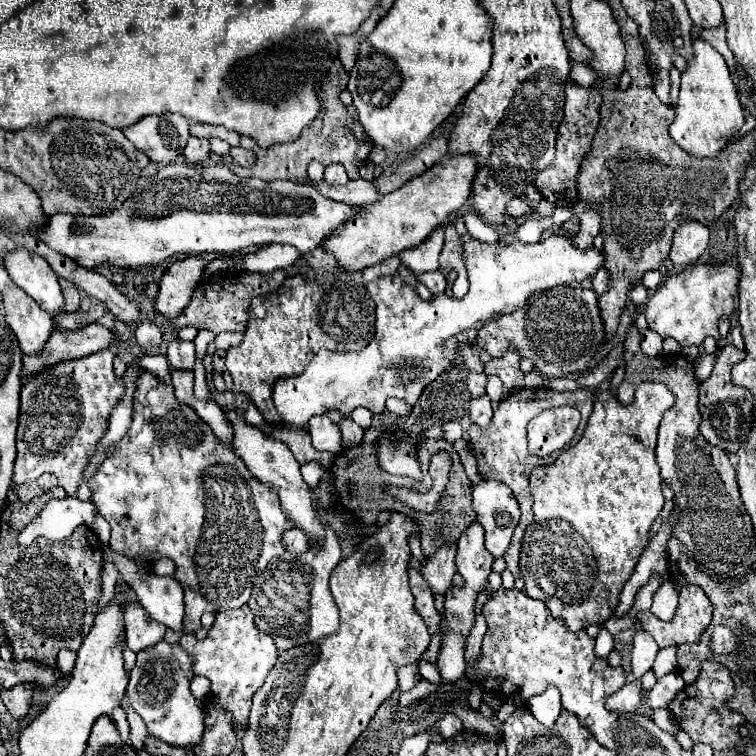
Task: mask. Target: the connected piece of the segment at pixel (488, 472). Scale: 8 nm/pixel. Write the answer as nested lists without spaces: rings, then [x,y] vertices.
[[[526,387],[518,389],[518,391],[510,393],[504,401],[500,401],[488,429],[480,429],[480,427],[472,425],[470,431],[468,431],[470,447],[474,457],[476,457],[476,463],[478,463],[478,475],[484,481],[494,479],[494,481],[506,483],[512,489],[514,497],[518,499],[518,505],[520,505],[520,511],[522,511],[520,523],[516,525],[516,531],[512,535],[512,543],[510,543],[508,551],[504,553],[504,561],[506,561],[506,565],[508,565],[508,569],[510,569],[510,573],[514,577],[520,577],[520,567],[518,567],[520,545],[522,545],[524,529],[532,521],[532,495],[530,495],[530,489],[528,489],[528,475],[538,465],[550,465],[561,453],[561,451],[555,451],[548,457],[536,457],[536,455],[528,453],[526,425],[540,411],[550,409],[550,407],[558,407],[558,405],[574,405],[582,413],[582,421],[580,421],[580,425],[576,429],[576,431],[579,431],[580,440],[586,428],[586,421],[588,421],[590,413],[592,413],[592,405],[594,405],[594,393],[590,389],[576,389],[576,391],[566,391],[566,393],[558,393],[558,391],[552,391],[552,389],[526,389]]]

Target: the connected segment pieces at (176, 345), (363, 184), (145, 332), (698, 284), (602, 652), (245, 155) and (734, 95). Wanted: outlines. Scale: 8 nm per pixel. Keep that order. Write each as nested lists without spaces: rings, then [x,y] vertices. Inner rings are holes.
[[[180,339],[170,341],[170,345],[168,345],[168,361],[176,369],[192,371],[194,363],[196,363],[194,343],[192,341],[180,341]]]
[[[362,177],[356,181],[348,181],[346,185],[328,185],[322,181],[316,189],[328,199],[344,201],[344,203],[350,203],[356,207],[376,203],[376,199],[382,197],[382,193],[376,189],[376,185],[372,181],[362,179]]]
[[[140,321],[138,327],[136,327],[136,341],[138,341],[138,345],[140,345],[142,349],[150,349],[150,347],[160,345],[162,333],[160,333],[160,329],[158,329],[154,323],[150,323],[150,321]]]
[[[714,263],[714,265],[690,265],[684,271],[670,275],[648,299],[644,317],[648,321],[648,329],[656,331],[660,337],[672,337],[682,347],[702,347],[706,337],[720,341],[718,321],[722,317],[730,317],[738,299],[738,283],[740,283],[740,267],[730,263]]]
[[[600,629],[598,637],[596,637],[596,649],[594,649],[596,655],[606,657],[612,651],[612,645],[614,645],[614,637],[606,629]]]
[[[232,147],[229,154],[240,167],[252,167],[252,163],[256,163],[256,155],[252,155],[248,149],[242,147]]]
[[[702,37],[694,39],[694,61],[682,73],[676,119],[670,137],[692,157],[716,157],[744,125],[744,109],[724,57]]]

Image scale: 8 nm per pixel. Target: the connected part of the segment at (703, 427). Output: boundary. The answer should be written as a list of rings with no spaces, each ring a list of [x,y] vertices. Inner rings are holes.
[[[726,345],[722,349],[718,349],[716,355],[716,363],[714,363],[714,371],[712,375],[702,381],[698,393],[700,393],[700,401],[698,407],[702,411],[702,423],[700,423],[700,433],[704,435],[704,439],[720,449],[724,449],[726,453],[736,453],[740,449],[740,445],[744,443],[744,439],[748,439],[750,431],[752,431],[752,393],[744,387],[736,387],[730,379],[730,371],[732,367],[744,359],[744,351],[736,349],[734,345]]]

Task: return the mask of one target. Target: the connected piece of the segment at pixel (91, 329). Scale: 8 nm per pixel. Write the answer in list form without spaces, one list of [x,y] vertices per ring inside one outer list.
[[[98,323],[86,325],[80,331],[78,329],[76,331],[56,329],[38,355],[34,355],[34,357],[24,355],[22,377],[28,379],[34,373],[50,369],[62,361],[80,359],[90,353],[98,353],[98,351],[106,349],[110,345],[110,341],[112,341],[112,331]]]

